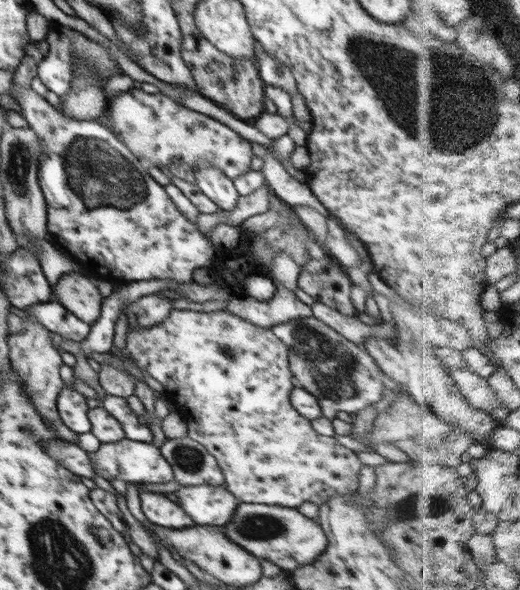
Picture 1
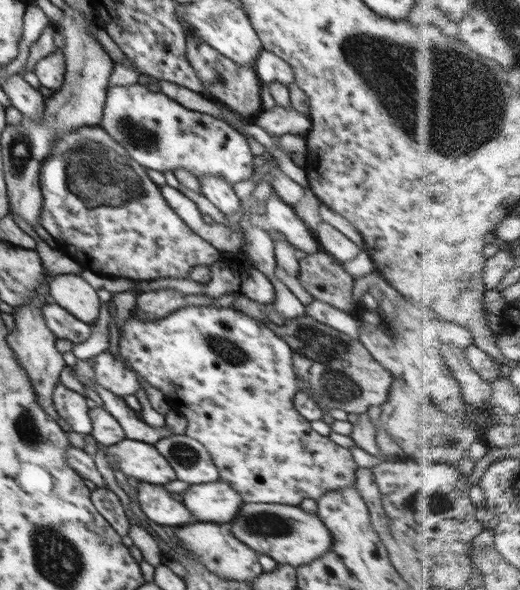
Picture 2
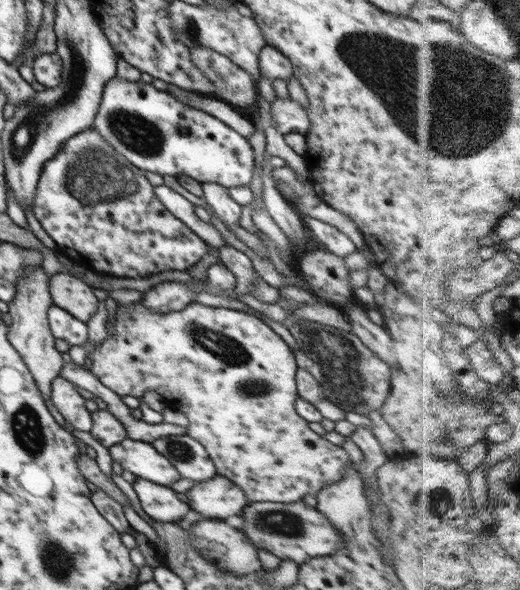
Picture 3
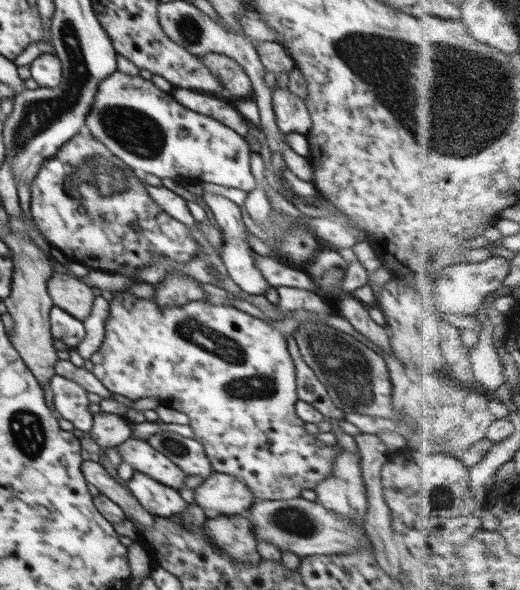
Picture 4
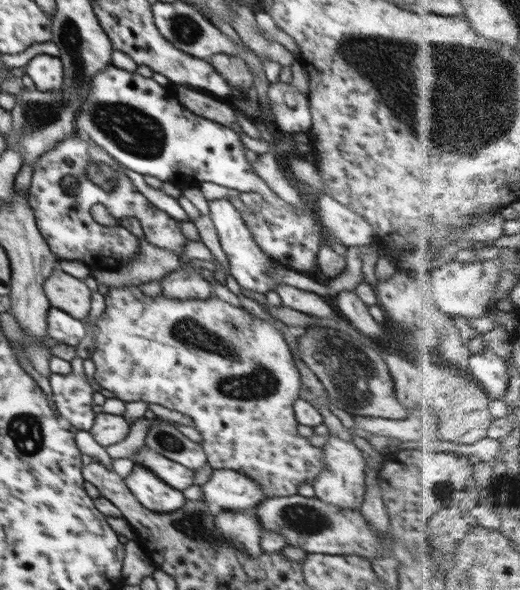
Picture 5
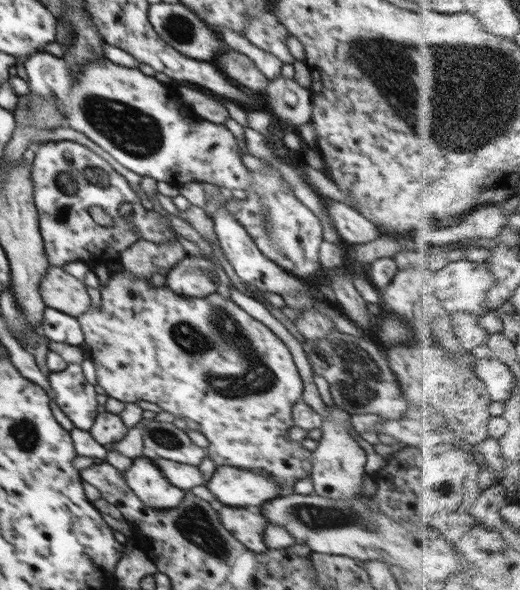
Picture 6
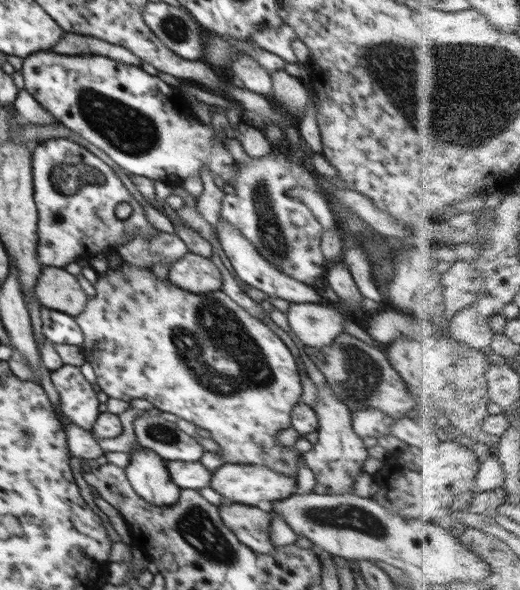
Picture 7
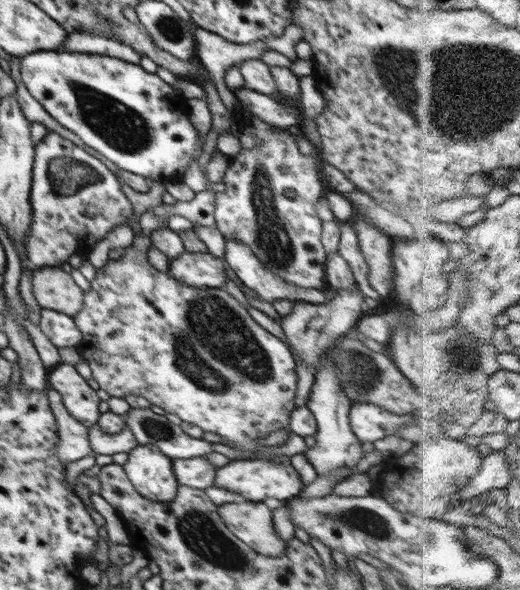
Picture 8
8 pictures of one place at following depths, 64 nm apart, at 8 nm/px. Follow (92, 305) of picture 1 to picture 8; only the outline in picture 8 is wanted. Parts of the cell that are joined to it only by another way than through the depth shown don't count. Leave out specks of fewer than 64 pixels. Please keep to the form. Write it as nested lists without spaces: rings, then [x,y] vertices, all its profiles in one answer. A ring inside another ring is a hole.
[[[39,267],[32,272],[32,294],[42,309],[56,310],[73,317],[84,306],[84,292],[74,283],[70,273],[58,267]]]

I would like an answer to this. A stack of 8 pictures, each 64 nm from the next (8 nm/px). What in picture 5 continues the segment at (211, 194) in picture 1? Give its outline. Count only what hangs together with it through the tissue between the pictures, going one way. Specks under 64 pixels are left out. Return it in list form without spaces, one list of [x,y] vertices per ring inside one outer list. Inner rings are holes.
[[[209,199],[209,216],[212,218],[214,228],[218,232],[218,238],[223,251],[226,253],[226,259],[230,264],[229,270],[232,277],[236,279],[238,285],[243,289],[257,293],[266,294],[269,291],[276,291],[281,282],[274,277],[274,260],[271,259],[253,239],[248,226],[236,210],[234,205],[226,199]]]

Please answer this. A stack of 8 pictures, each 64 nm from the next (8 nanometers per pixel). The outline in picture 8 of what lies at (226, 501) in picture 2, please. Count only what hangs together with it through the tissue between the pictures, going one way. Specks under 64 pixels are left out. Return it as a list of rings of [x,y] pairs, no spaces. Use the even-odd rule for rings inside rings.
[[[268,459],[230,460],[228,464],[217,468],[215,486],[234,491],[248,502],[263,502],[268,498],[288,502],[304,491],[300,473],[291,463]]]

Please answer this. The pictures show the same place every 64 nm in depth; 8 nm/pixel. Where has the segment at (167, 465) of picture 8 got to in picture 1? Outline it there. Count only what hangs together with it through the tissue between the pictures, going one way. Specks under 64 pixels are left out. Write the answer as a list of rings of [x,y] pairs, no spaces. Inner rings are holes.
[[[140,492],[142,512],[157,526],[167,529],[182,530],[195,525],[190,516],[176,502],[158,492]]]

